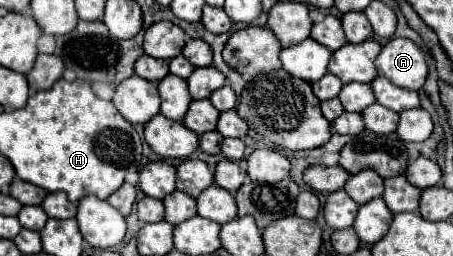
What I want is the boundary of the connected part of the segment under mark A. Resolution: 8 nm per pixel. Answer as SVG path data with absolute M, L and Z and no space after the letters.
M390 39L376 59L378 73L398 87L418 91L428 77L426 53L410 39Z

